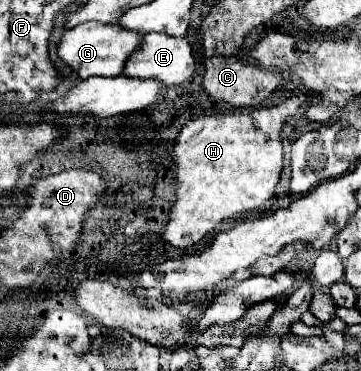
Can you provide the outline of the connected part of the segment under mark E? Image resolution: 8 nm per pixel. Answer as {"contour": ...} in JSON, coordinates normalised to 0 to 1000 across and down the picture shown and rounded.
{"contour":[[[407,89],[396,100],[396,127],[357,148],[335,202],[352,202],[363,213],[374,208],[380,213],[440,213],[440,224],[452,224],[457,235],[474,235],[474,229],[501,229],[524,218],[535,197],[540,197],[540,159],[529,143],[529,111],[518,100],[485,105],[485,100],[463,100],[440,89]]]}

